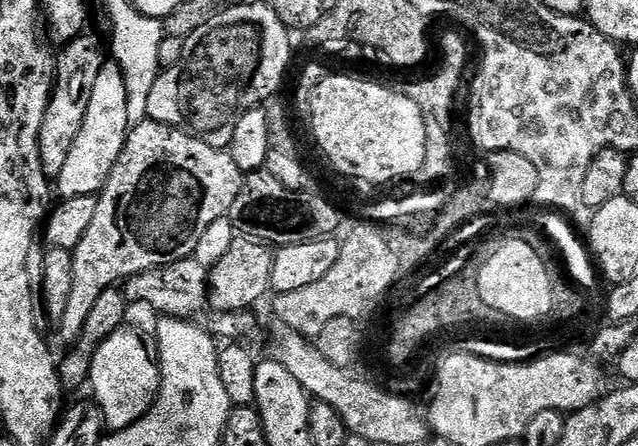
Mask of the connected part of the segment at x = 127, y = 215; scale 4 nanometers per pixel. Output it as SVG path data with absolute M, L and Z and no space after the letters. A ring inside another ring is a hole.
M149 117L133 124L124 149L98 195L96 217L92 217L88 233L84 233L80 245L76 245L72 252L72 294L68 297L68 309L64 311L64 317L56 325L59 327L58 335L66 345L81 340L88 313L96 306L104 289L121 284L148 269L191 258L208 225L229 216L242 188L243 178L244 173L236 161L232 161L229 150L213 147L181 126L158 123Z

